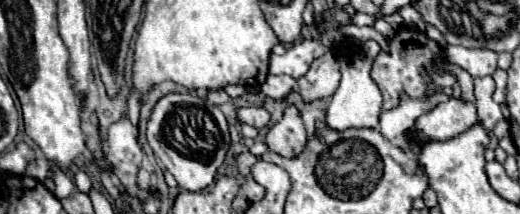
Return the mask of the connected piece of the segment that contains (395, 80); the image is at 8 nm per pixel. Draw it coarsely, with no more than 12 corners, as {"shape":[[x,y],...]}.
{"shape":[[404,28],[380,52],[372,76],[384,110],[400,92],[424,96],[422,66],[436,66],[440,44]]}

